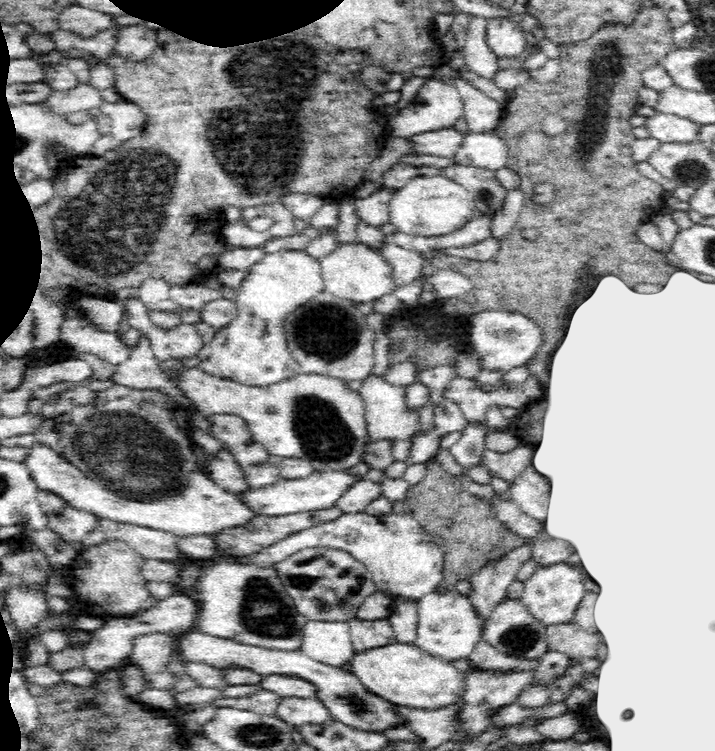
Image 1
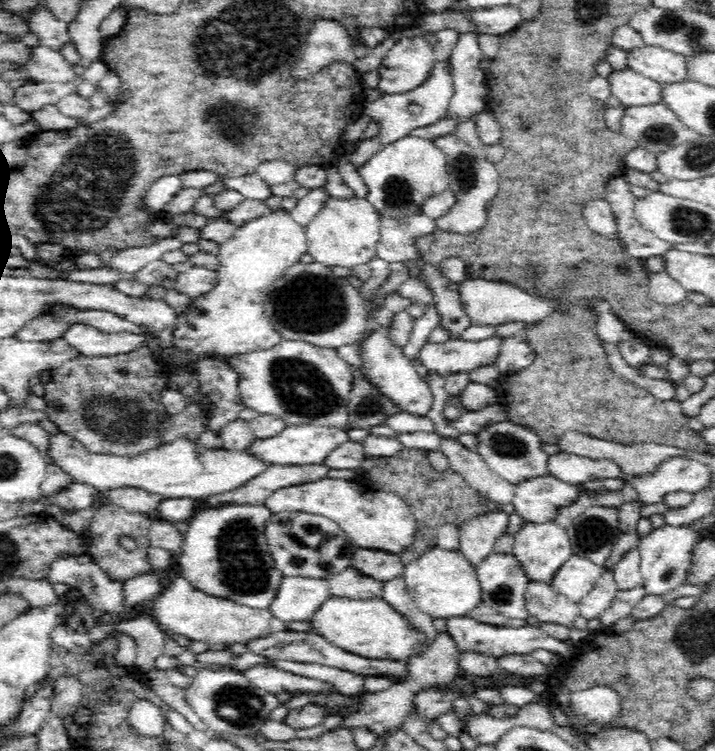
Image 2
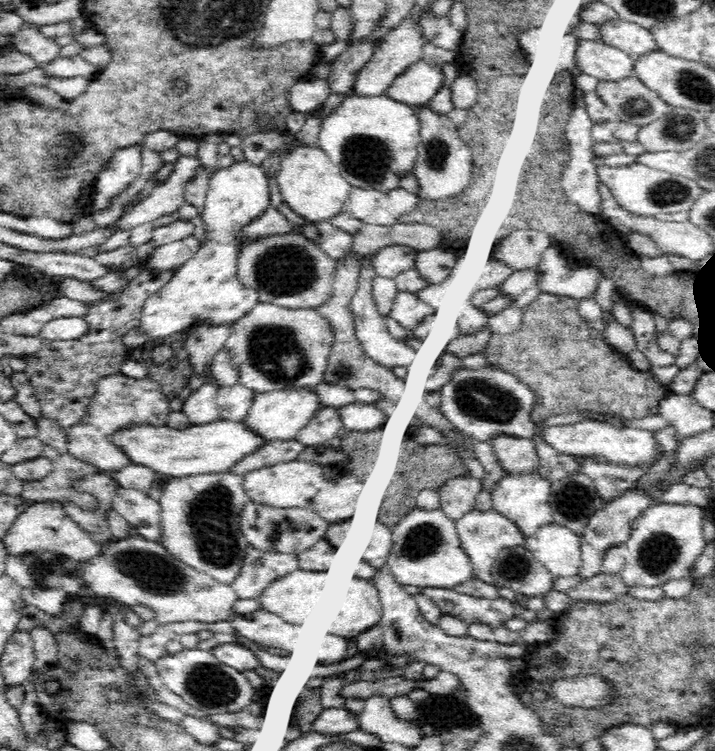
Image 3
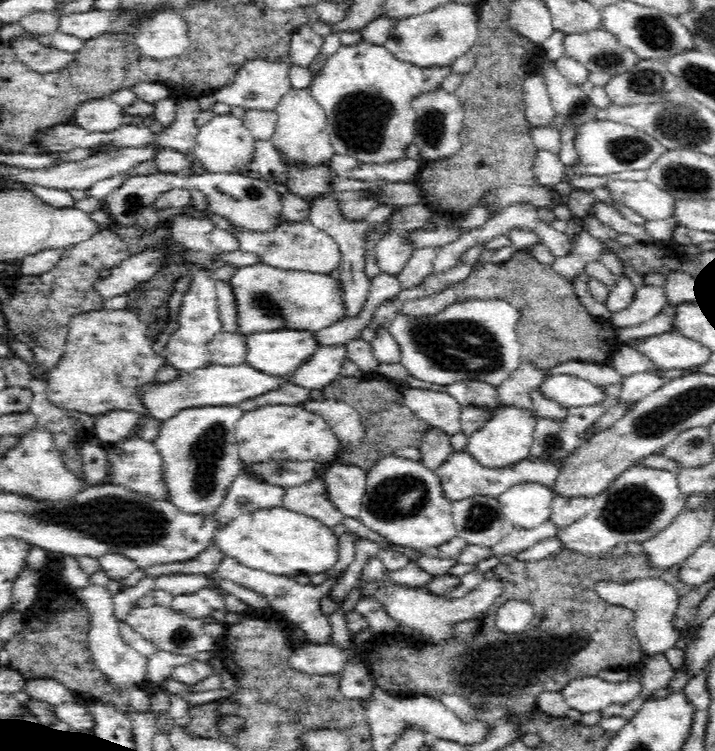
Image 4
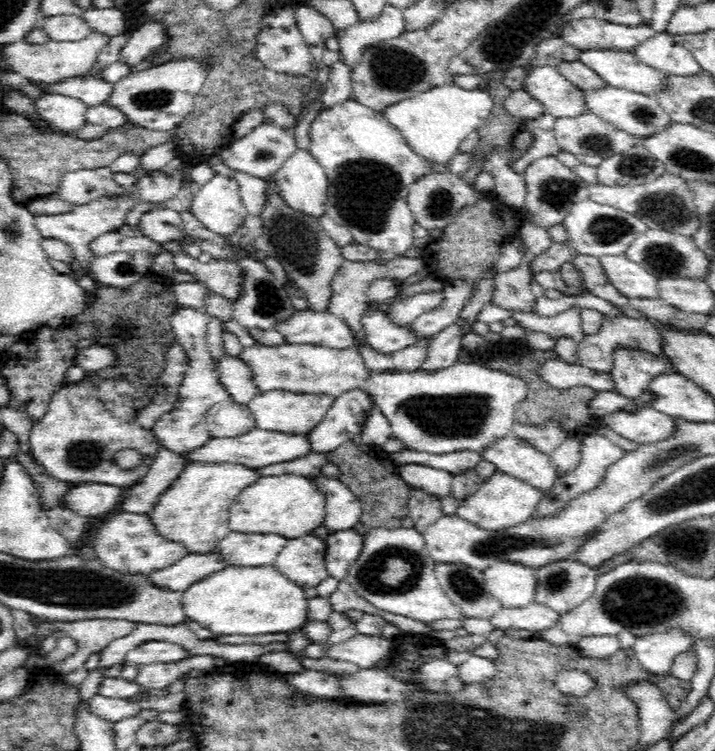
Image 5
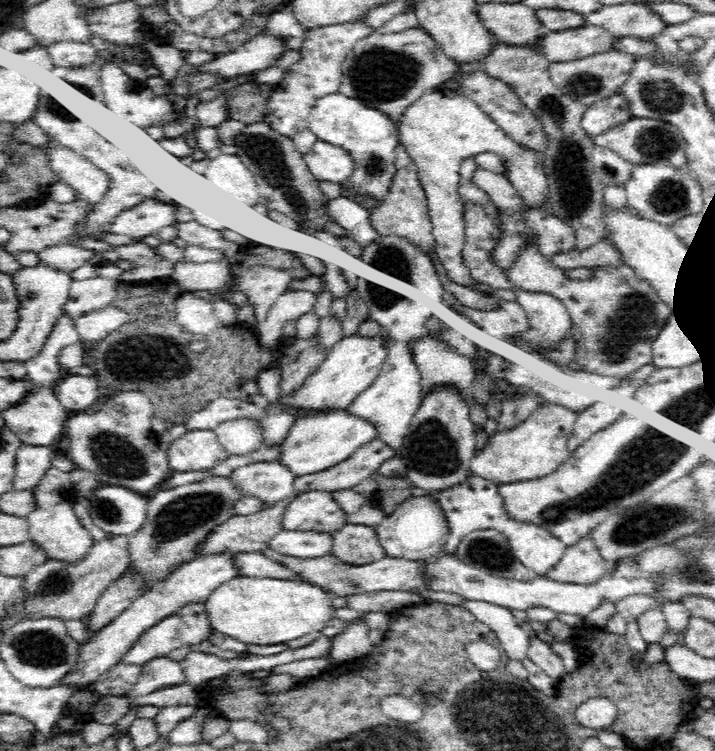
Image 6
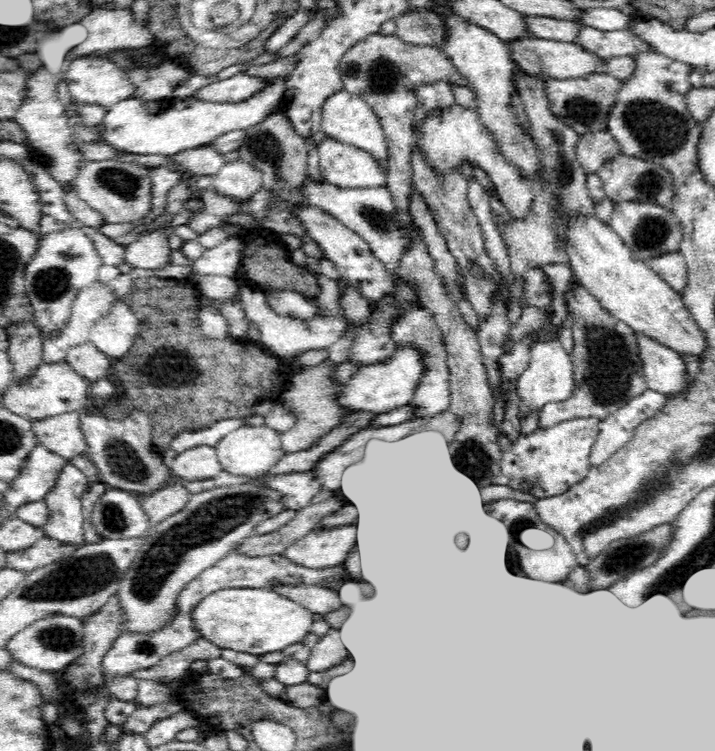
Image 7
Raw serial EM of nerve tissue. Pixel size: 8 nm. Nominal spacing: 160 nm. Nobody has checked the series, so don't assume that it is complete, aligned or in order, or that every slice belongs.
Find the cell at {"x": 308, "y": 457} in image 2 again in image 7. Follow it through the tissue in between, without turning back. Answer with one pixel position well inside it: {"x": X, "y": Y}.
{"x": 378, "y": 390}

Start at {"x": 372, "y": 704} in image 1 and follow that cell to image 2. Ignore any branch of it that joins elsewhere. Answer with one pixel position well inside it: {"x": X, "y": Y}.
{"x": 182, "y": 610}

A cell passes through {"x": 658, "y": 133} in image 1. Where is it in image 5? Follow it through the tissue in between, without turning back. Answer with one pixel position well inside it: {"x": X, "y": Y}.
{"x": 566, "y": 101}

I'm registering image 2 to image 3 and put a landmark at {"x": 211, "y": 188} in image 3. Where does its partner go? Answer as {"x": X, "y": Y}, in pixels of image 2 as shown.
{"x": 238, "y": 221}

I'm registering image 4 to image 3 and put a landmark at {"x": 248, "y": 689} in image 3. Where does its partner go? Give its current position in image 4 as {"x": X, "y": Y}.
{"x": 223, "y": 636}

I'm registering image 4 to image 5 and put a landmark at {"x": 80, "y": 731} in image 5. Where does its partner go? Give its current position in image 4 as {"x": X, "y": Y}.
{"x": 100, "y": 665}

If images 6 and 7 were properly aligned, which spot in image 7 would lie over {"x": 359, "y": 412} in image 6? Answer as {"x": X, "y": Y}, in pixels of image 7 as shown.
{"x": 392, "y": 433}

